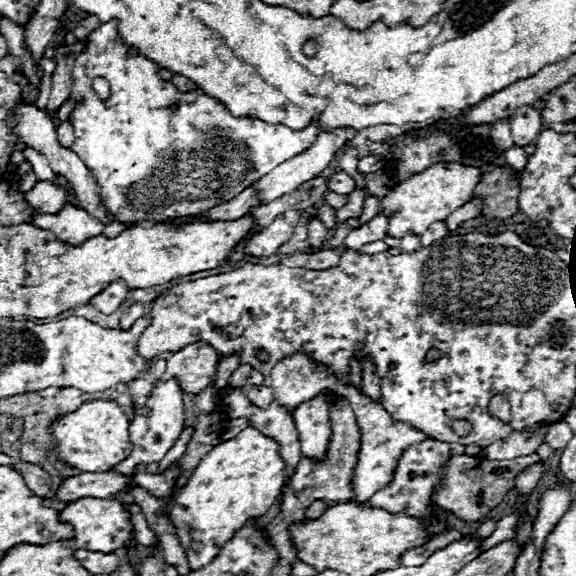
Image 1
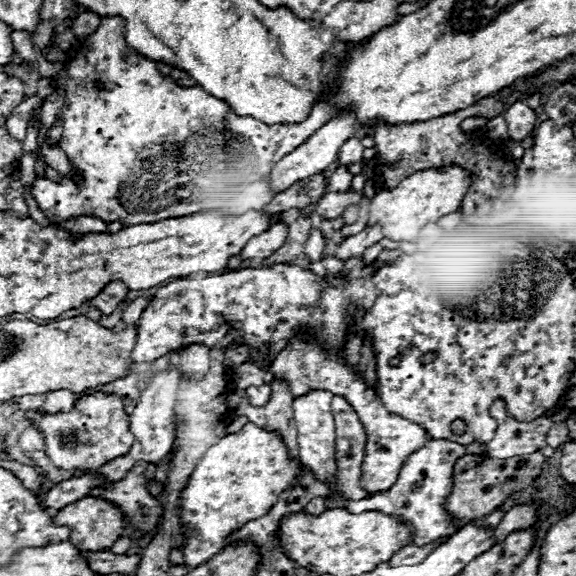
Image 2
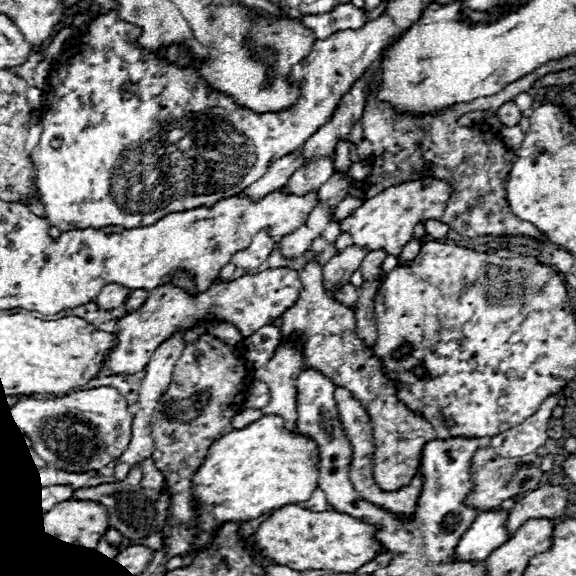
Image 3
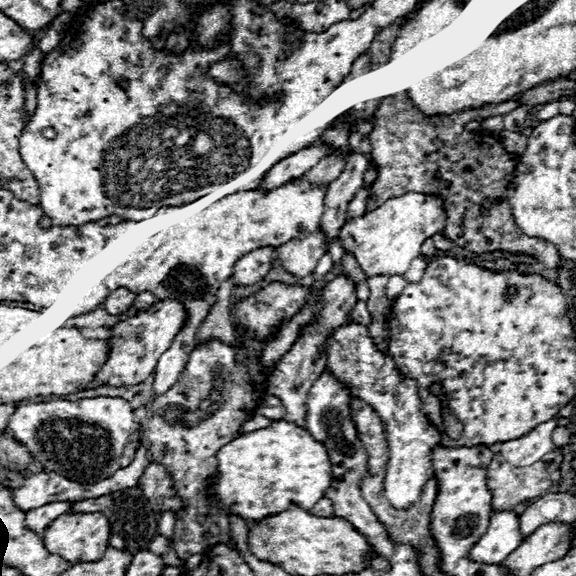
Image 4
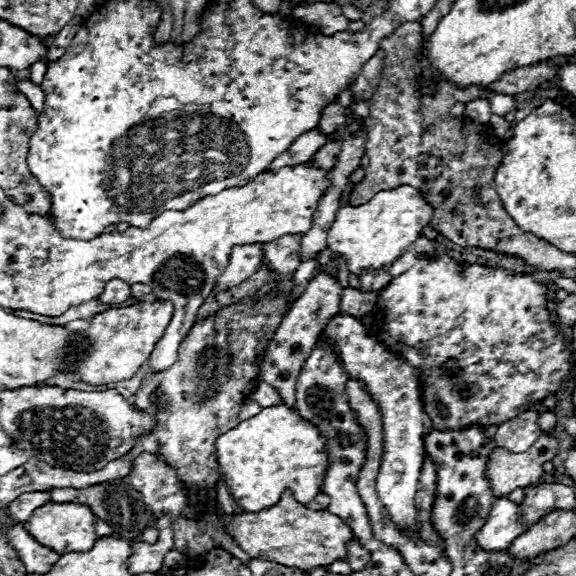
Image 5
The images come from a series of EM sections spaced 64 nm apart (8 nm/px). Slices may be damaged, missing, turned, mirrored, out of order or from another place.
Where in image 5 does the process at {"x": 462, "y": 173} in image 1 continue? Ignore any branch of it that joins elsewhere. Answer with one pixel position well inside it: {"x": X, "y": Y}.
{"x": 372, "y": 236}

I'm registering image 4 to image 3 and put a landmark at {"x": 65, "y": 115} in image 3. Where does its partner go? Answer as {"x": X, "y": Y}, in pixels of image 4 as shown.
{"x": 58, "y": 106}

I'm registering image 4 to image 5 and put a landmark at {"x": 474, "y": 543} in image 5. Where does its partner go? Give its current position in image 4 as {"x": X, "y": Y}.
{"x": 480, "y": 551}

